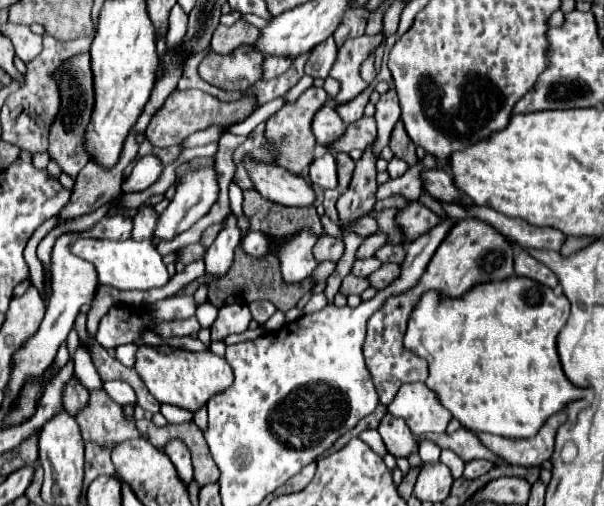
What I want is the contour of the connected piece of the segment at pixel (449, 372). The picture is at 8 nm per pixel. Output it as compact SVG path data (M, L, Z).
M511 276L501 282L475 286L463 298L439 302L437 292L425 292L413 310L405 334L405 346L429 362L427 386L437 394L443 408L467 430L487 432L503 438L531 438L545 420L561 412L569 402L579 400L587 390L569 382L557 354L557 334L569 318L569 300L553 294L551 288Z

